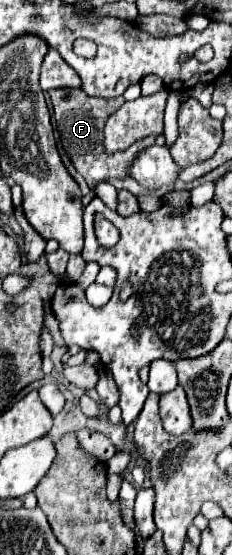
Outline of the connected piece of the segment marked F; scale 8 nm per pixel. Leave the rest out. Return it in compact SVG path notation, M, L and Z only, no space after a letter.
M54 89L50 91L50 101L54 105L54 119L58 125L60 141L68 157L72 159L76 171L86 179L90 189L94 191L98 183L116 177L116 179L126 179L130 177L130 167L134 159L148 147L148 145L132 145L130 149L114 155L106 155L102 149L102 129L106 123L106 117L114 113L116 109L122 107L124 97L118 99L100 99L100 97L90 97L82 89Z

